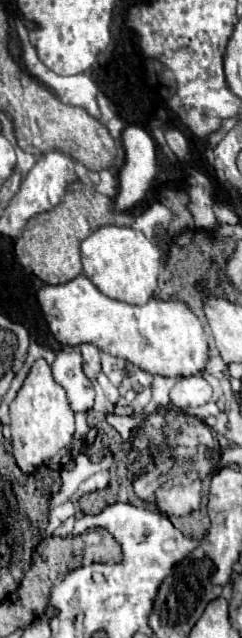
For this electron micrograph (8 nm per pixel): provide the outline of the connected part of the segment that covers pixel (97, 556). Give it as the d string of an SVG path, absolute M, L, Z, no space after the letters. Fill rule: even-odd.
M95 528L89 532L89 536L93 536L87 544L93 554L93 562L107 562L107 564L121 562L121 558L123 558L121 546L105 528Z

